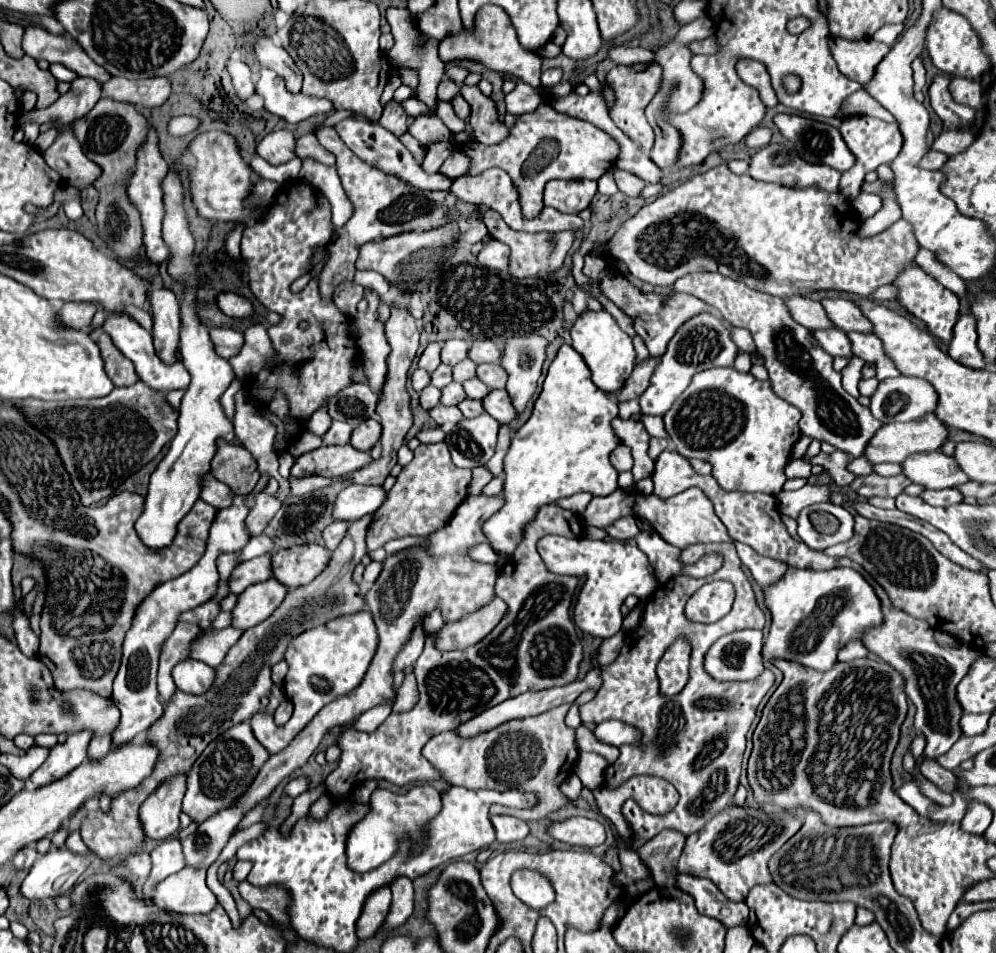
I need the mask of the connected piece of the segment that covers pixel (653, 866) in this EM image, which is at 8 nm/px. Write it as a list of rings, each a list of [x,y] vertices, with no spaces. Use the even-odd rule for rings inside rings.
[[[664,831],[638,847],[638,855],[650,867],[656,885],[672,887],[672,877],[668,877],[666,873],[672,873],[672,865],[676,865],[684,843],[686,837],[682,833]]]

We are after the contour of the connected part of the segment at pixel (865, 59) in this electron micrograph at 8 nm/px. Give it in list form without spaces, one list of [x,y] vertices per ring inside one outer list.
[[[830,37],[828,45],[834,61],[838,63],[840,73],[844,73],[848,79],[858,83],[870,81],[876,65],[890,51],[888,45],[878,43],[874,39],[848,41],[840,37]]]

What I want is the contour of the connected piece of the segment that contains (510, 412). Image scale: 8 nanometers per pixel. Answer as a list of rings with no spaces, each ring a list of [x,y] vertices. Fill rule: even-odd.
[[[492,389],[482,399],[482,403],[484,403],[484,411],[490,413],[498,423],[510,423],[516,419],[516,411],[512,409],[506,389]]]

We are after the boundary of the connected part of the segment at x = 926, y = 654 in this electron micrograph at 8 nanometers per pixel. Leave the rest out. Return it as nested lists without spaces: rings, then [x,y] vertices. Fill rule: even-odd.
[[[866,577],[866,581],[878,593],[878,599],[882,603],[884,621],[876,627],[864,629],[864,635],[862,635],[860,641],[866,645],[866,649],[870,653],[876,653],[882,661],[886,661],[896,671],[900,671],[900,675],[904,675],[906,695],[916,705],[914,727],[920,733],[924,733],[924,737],[926,737],[924,755],[928,759],[936,759],[936,757],[944,755],[950,749],[950,745],[956,743],[958,737],[962,735],[960,725],[958,725],[962,709],[956,703],[954,693],[956,693],[958,681],[966,675],[968,667],[972,665],[972,661],[980,653],[976,653],[974,649],[968,649],[966,645],[962,645],[958,649],[940,647],[934,641],[932,629],[928,629],[928,625],[924,625],[924,621],[916,621],[914,617],[908,617],[906,613],[900,613],[900,609],[892,607],[892,603],[888,601],[888,595],[880,589],[880,585],[874,585],[872,577],[870,579]]]

